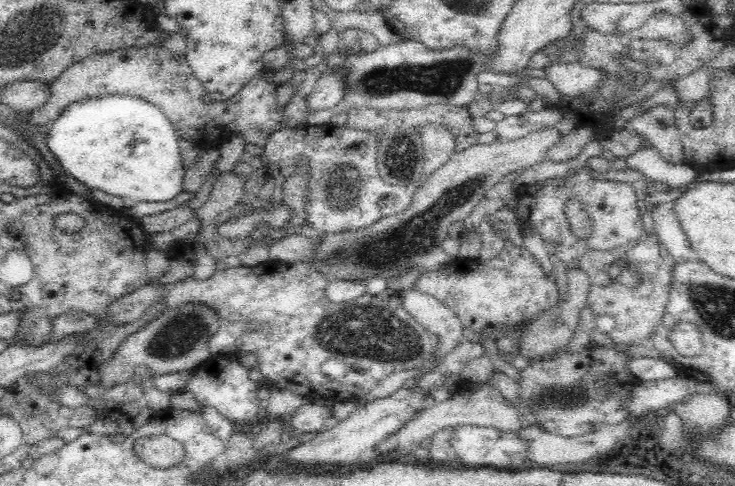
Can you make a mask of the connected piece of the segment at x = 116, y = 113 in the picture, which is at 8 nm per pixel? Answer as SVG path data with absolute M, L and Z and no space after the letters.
M106 95L103 97L88 97L87 99L73 102L70 106L64 108L61 115L54 120L50 128L44 130L47 133L46 144L55 156L56 160L61 163L61 168L72 175L75 180L82 182L89 189L98 189L102 192L119 196L131 203L137 202L164 202L178 196L182 192L182 182L184 182L185 170L178 144L181 131L173 127L173 124L166 118L161 108L154 106L138 97L126 95Z

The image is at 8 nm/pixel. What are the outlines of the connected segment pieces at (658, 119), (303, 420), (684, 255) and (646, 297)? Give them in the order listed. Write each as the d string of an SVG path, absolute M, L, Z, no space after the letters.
M664 105L652 107L648 112L634 116L624 128L643 136L649 146L654 147L670 164L687 163L675 124L674 108Z
M318 402L300 406L291 416L288 417L288 424L292 428L293 433L298 436L304 433L315 433L326 430L324 424L332 415L332 408L324 406Z
M669 202L652 207L655 232L659 242L667 248L667 252L675 262L688 261L693 248L673 211L673 205L674 203Z
M588 250L585 254L582 254L576 263L578 263L578 268L582 269L590 277L590 292L587 294L587 304L594 316L598 318L601 315L608 315L614 318L615 326L609 332L609 337L615 342L615 344L622 344L625 346L631 345L648 345L652 334L656 332L656 326L660 322L666 308L666 303L668 300L668 293L670 290L671 280L666 280L666 278L650 278L650 280L642 280L642 286L640 290L636 292L630 292L630 288L626 288L624 284L618 284L614 282L610 276L608 276L608 266L602 268L602 256L590 256L590 251Z

